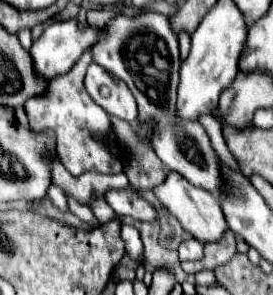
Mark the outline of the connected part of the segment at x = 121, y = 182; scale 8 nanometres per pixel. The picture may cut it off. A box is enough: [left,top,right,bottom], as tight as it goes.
[44,153,128,205]

